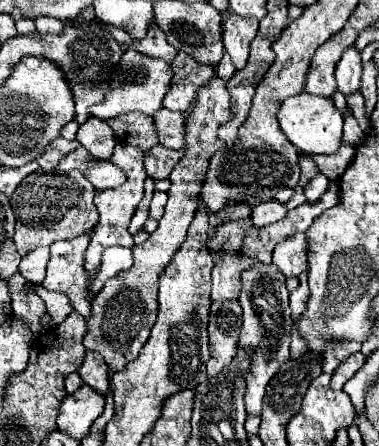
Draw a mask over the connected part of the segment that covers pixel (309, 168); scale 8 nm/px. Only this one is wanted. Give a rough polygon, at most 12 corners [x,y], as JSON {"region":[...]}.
{"region":[[301,156],[299,186],[305,186],[319,170]]}

